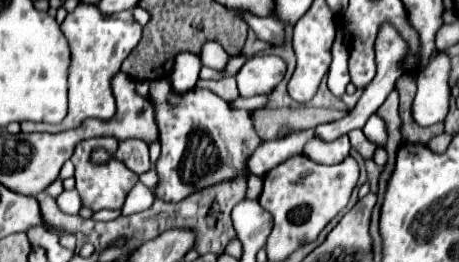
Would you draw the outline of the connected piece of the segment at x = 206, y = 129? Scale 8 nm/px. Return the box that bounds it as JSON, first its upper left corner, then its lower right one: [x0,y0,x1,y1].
[151,79,261,203]

